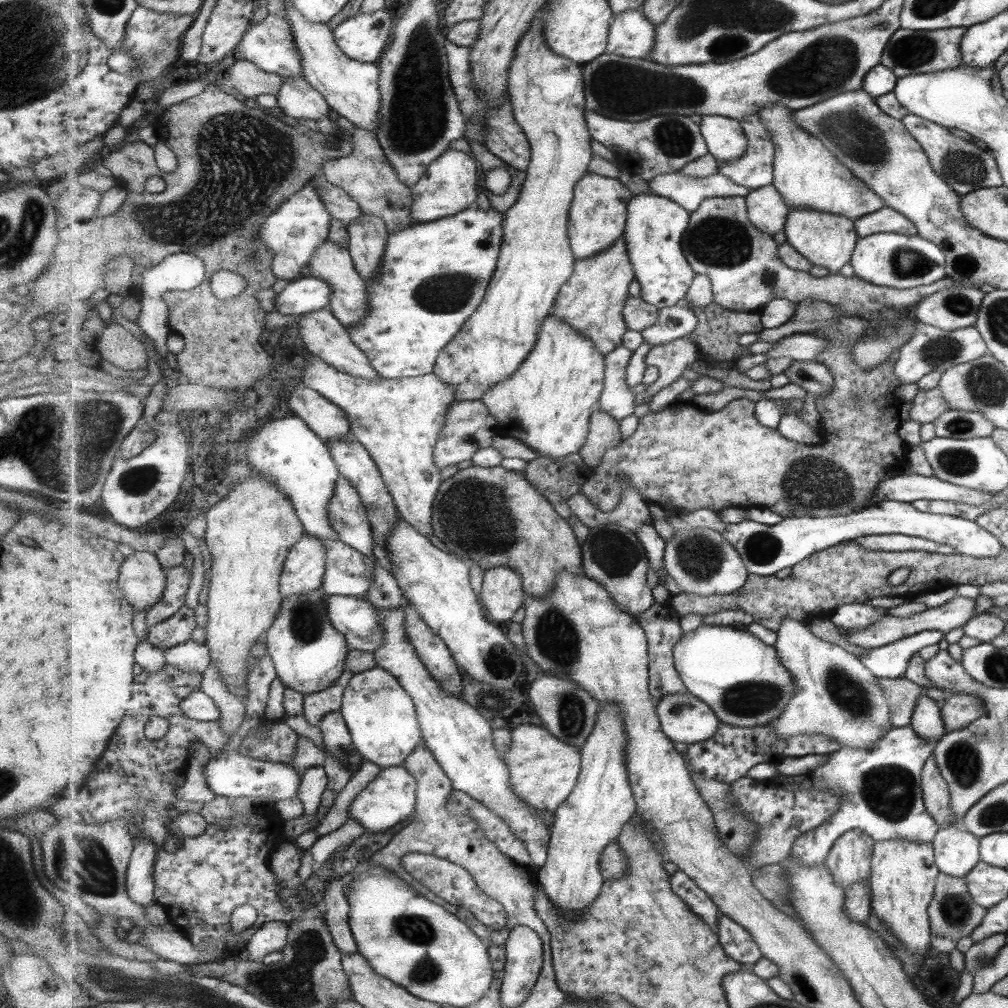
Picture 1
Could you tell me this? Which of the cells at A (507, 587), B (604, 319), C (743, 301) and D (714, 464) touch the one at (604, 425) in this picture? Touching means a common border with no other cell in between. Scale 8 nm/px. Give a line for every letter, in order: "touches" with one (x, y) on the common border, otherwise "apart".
A: apart
B: apart
C: apart
D: touches (605, 454)

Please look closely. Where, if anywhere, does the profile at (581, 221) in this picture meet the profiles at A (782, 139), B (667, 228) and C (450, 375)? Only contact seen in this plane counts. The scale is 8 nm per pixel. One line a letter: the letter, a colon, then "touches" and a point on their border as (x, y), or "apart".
A: apart
B: touches (628, 214)
C: touches (569, 216)

